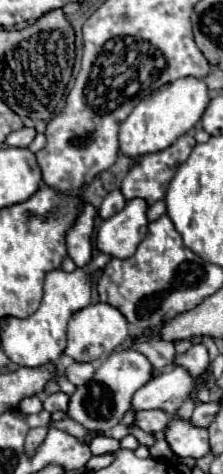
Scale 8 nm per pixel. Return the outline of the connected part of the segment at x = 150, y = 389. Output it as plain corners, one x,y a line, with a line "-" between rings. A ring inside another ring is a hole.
174,368
168,374
160,374
160,376
152,378
148,384
144,384
134,394
132,406
124,414
122,424
126,424
128,428
134,428
136,414
142,410
152,410
152,408
160,408
172,416
180,408
184,398
190,396
192,388
198,382
202,382
202,378
204,376
200,376
200,378
188,376
188,372
184,372
184,368

